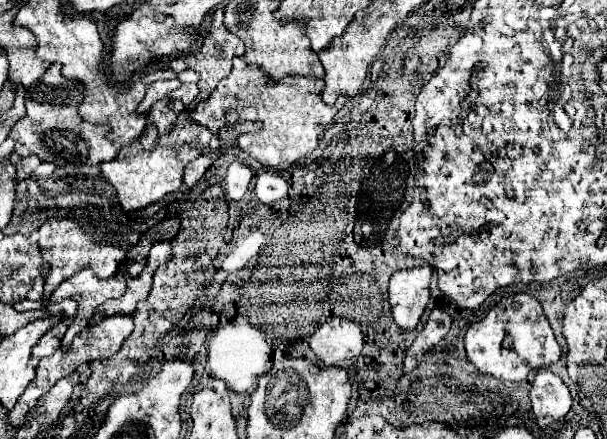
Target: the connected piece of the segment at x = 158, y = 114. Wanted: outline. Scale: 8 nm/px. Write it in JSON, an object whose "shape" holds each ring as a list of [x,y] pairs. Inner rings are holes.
{"shape":[[[165,97],[151,107],[151,111],[147,115],[147,125],[155,125],[159,135],[167,135],[175,127],[177,115],[183,111],[185,111],[185,107],[181,101],[171,101]]]}

